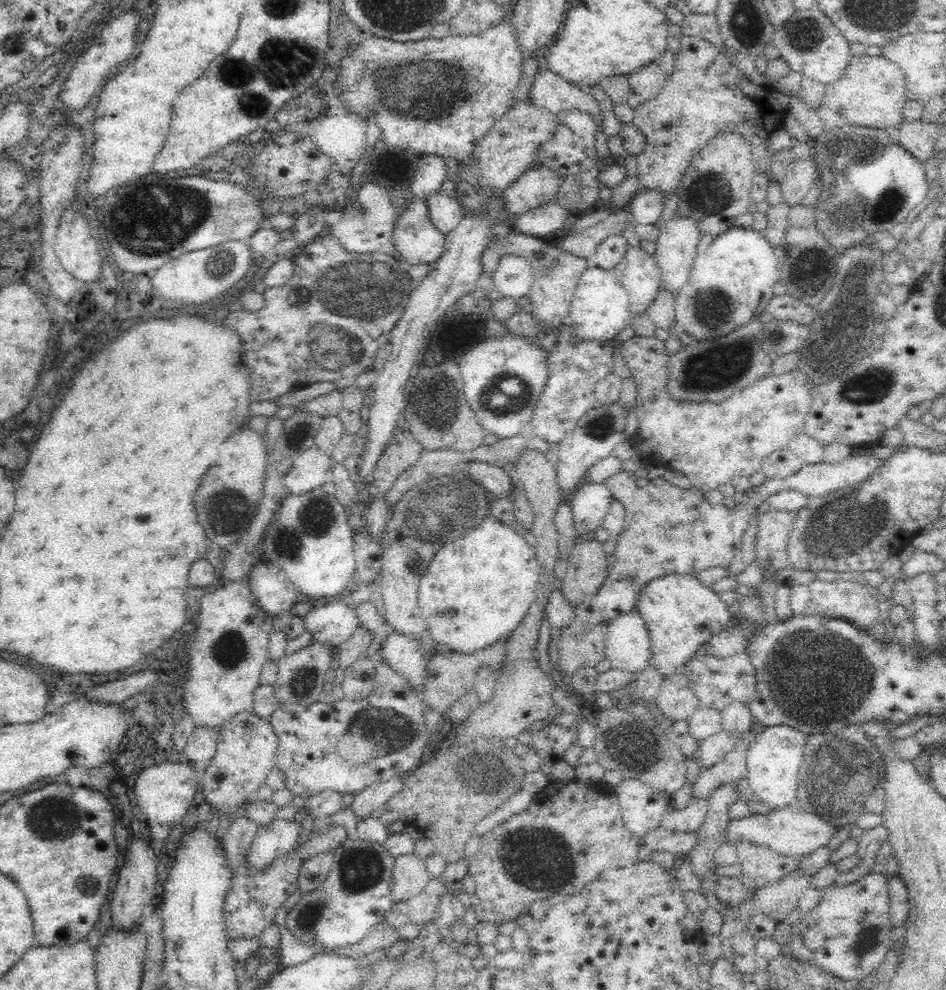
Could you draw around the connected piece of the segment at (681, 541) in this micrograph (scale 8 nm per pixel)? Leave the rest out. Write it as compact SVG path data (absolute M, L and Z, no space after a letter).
M848 455L845 459L843 459L840 462L837 463L816 463L816 464L803 464L800 467L800 470L798 472L795 472L794 474L791 474L790 476L787 476L786 478L769 478L766 479L765 482L763 482L760 486L754 486L752 484L749 485L749 487L743 492L743 503L735 504L733 508L726 507L723 503L712 505L710 502L706 500L704 497L704 492L702 492L700 489L696 487L691 487L690 489L686 488L679 488L678 486L675 486L674 484L671 484L670 482L666 481L664 477L655 478L653 481L648 481L646 486L639 488L635 484L636 477L633 473L620 470L616 474L608 477L607 479L603 480L603 483L609 488L609 491L612 493L612 496L614 499L620 501L622 503L622 506L625 510L625 520L624 520L624 530L620 532L619 535L615 536L616 539L616 546L615 546L615 562L614 566L612 566L612 569L609 570L609 573L607 575L607 578L604 580L604 584L602 584L602 587L596 594L592 595L589 598L586 598L584 602L580 603L575 608L575 617L574 620L572 620L572 623L569 626L566 626L564 629L561 630L559 637L555 638L556 643L558 643L558 656L559 659L559 668L562 670L563 674L566 674L568 676L572 676L573 674L576 674L576 670L580 667L588 666L588 667L596 667L605 657L605 633L607 632L607 626L608 623L614 619L616 619L618 616L623 615L624 613L628 613L631 611L635 611L637 609L637 603L639 599L640 592L645 588L644 585L648 585L649 582L652 582L652 580L661 578L662 576L672 575L673 573L676 573L678 575L689 575L692 577L696 577L698 575L698 572L700 570L706 570L708 568L712 567L727 567L734 558L736 558L736 554L738 550L740 550L740 547L743 545L742 540L743 537L748 532L748 524L750 524L750 520L752 520L752 516L756 514L756 510L760 504L762 504L763 501L766 501L769 496L776 495L781 493L782 491L798 491L802 494L805 494L807 497L811 496L824 496L825 494L828 494L829 492L832 492L833 490L849 487L852 485L855 485L856 483L864 482L882 463L884 460L878 460L877 458L874 458L873 456L854 456L854 455Z

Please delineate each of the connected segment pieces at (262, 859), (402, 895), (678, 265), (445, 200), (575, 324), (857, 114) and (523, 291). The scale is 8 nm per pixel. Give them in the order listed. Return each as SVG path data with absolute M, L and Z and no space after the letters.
M274 817L269 825L259 827L244 861L250 869L265 869L279 856L291 851L297 845L302 825L294 820Z
M415 853L395 857L395 868L390 882L393 902L397 903L420 894L430 877L425 859Z
M672 215L670 220L659 228L658 239L656 240L655 258L660 269L660 288L668 289L675 296L688 280L692 263L696 259L698 244L700 242L700 231L696 227L694 218Z
M440 190L432 193L426 203L430 220L444 235L460 224L466 210L453 193L448 195Z
M591 265L580 276L569 306L567 322L580 339L612 341L632 316L630 303L626 289L617 281L612 271Z
M853 55L842 76L826 85L824 106L847 118L850 125L886 130L903 122L902 109L907 101L904 92L906 75L897 64L881 55Z
M504 254L491 274L494 292L516 300L528 295L533 283L533 270L518 254Z

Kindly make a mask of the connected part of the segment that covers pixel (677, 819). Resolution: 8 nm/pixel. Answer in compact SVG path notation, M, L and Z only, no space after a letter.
M707 798L704 800L692 799L685 808L674 809L668 814L664 814L662 828L674 830L674 832L696 832L706 816Z

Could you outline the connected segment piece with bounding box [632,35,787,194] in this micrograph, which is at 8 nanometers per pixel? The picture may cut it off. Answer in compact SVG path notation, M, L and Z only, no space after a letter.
M683 35L679 38L679 41L681 44L680 51L675 51L675 64L658 96L633 110L634 121L632 124L646 138L644 151L638 153L636 158L640 189L658 189L666 194L675 190L681 184L693 156L700 149L705 148L712 138L716 138L718 134L724 134L724 132L744 136L751 145L756 174L769 172L769 175L771 175L773 154L766 149L766 140L770 138L772 132L781 128L782 121L787 113L781 110L781 104L773 98L775 90L771 87L767 88L754 84L751 77L744 75L743 71L736 67L730 57L722 54L707 40L702 40L697 36Z

